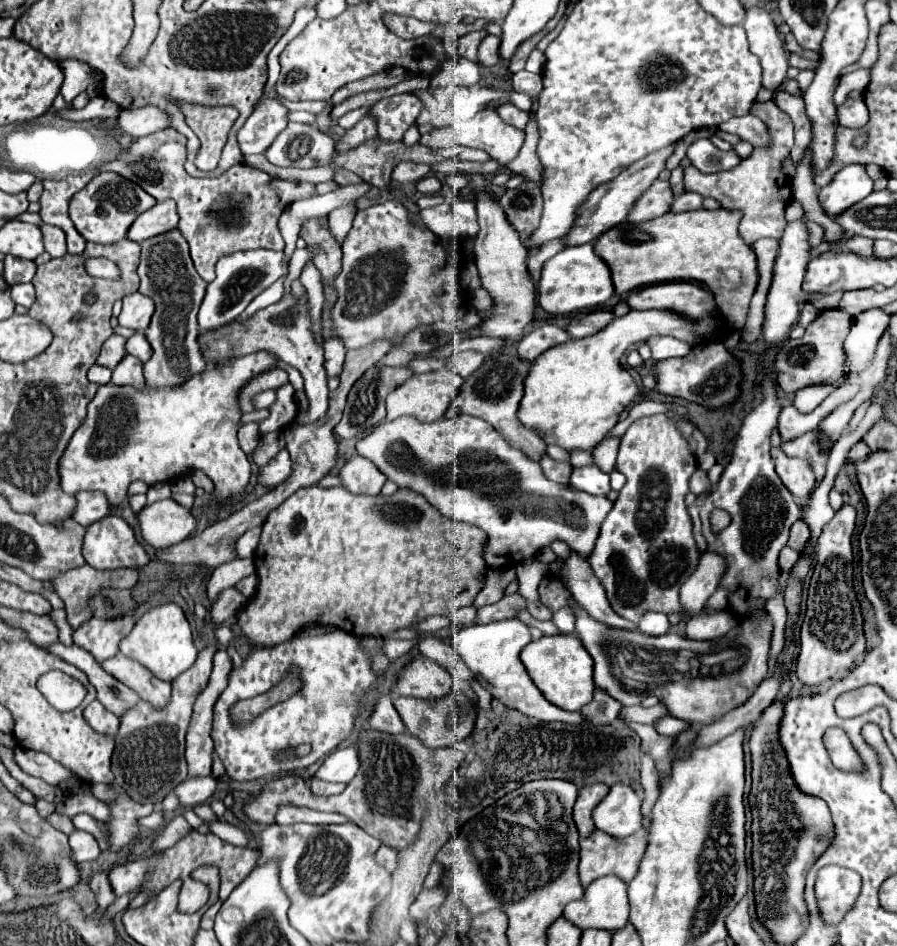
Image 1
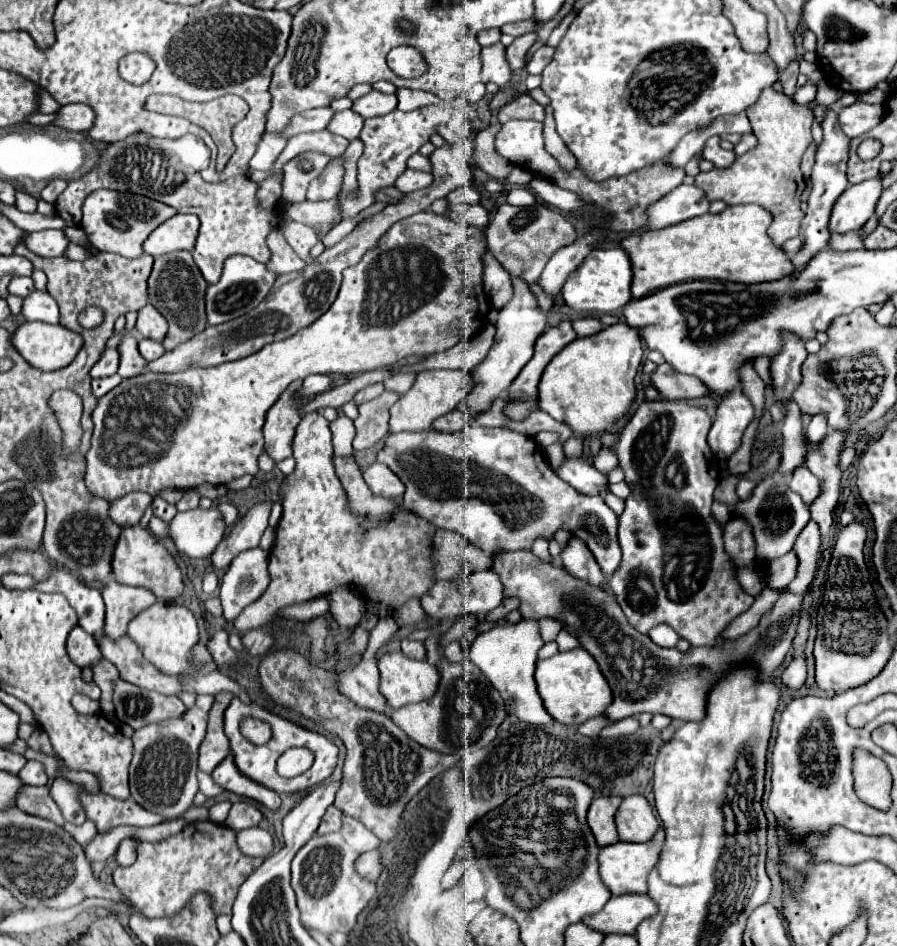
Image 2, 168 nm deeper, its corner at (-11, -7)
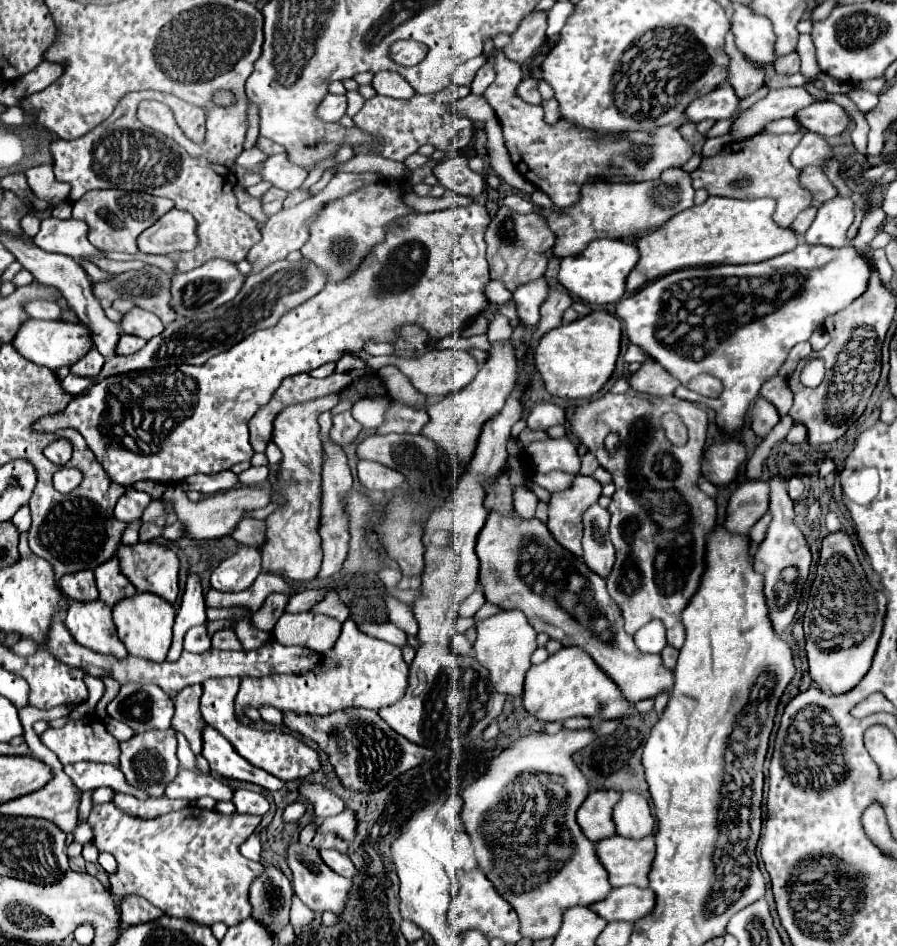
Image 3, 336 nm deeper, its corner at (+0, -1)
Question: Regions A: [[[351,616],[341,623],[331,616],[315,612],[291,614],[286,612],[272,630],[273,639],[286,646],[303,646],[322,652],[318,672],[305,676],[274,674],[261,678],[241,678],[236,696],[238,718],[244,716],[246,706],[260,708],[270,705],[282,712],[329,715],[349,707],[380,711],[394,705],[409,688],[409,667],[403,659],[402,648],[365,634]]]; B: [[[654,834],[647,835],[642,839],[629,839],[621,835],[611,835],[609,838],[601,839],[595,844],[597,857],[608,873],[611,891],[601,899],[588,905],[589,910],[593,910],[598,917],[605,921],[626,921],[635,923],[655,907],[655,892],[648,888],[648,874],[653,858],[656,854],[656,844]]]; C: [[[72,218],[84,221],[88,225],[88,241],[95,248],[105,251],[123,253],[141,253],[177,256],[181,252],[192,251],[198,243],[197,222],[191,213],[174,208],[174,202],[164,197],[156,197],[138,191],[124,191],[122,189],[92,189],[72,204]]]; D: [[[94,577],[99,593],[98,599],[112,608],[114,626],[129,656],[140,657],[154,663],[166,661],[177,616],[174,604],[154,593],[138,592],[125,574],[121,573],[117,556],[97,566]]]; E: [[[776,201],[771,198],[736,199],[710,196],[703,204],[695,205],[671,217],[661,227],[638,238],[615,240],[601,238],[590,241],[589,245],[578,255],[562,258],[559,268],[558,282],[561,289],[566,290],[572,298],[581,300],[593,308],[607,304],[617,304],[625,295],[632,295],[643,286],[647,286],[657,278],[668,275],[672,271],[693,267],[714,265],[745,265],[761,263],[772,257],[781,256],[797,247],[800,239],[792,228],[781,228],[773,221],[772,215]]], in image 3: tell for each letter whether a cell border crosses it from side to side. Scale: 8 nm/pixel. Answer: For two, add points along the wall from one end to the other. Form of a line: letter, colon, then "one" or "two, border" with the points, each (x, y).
A: two, border (342, 624), (339, 636), (332, 647), (322, 653)
B: two, border (612, 888), (626, 885), (647, 888)
C: two, border (173, 208), (165, 212), (135, 239), (138, 250)
D: two, border (138, 592), (122, 598), (111, 607)
E: two, border (633, 240), (639, 258), (625, 278), (624, 289), (626, 294)

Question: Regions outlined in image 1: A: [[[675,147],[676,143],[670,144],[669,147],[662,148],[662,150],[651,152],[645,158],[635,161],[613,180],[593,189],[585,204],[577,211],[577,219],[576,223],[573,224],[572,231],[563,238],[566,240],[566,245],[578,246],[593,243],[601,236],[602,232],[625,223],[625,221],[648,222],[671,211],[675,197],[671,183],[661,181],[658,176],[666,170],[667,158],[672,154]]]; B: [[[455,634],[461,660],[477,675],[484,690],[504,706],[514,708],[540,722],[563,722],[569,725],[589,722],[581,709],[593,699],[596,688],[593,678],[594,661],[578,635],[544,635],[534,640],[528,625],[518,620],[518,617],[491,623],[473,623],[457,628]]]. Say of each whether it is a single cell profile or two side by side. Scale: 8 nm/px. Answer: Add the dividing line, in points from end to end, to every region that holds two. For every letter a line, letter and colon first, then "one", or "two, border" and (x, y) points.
A: two, border (657, 178), (634, 203), (628, 213), (628, 220)
B: two, border (532, 641), (520, 650), (519, 658), (534, 685), (559, 707), (580, 711)

